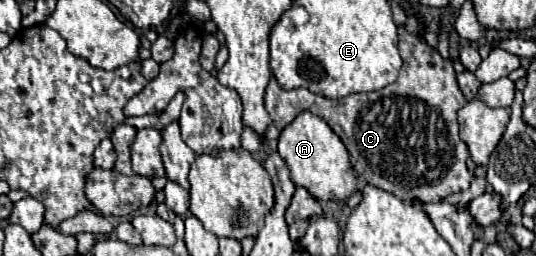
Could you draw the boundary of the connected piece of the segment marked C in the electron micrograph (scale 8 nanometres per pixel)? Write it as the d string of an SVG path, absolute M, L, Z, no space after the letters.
M403 26L399 28L399 54L403 66L399 70L399 78L393 84L373 92L351 94L341 100L331 100L325 96L311 94L307 88L283 90L277 84L277 80L271 76L271 82L265 92L265 108L273 118L277 130L283 130L287 124L291 124L303 110L309 110L319 118L323 118L347 146L355 176L359 180L373 184L385 192L391 192L403 200L417 198L423 204L441 202L449 194L467 190L473 178L465 166L469 150L465 142L459 138L459 124L457 124L457 110L463 108L467 100L457 86L453 64L443 60L439 52L433 50L427 42L419 40L419 36L411 36Z

